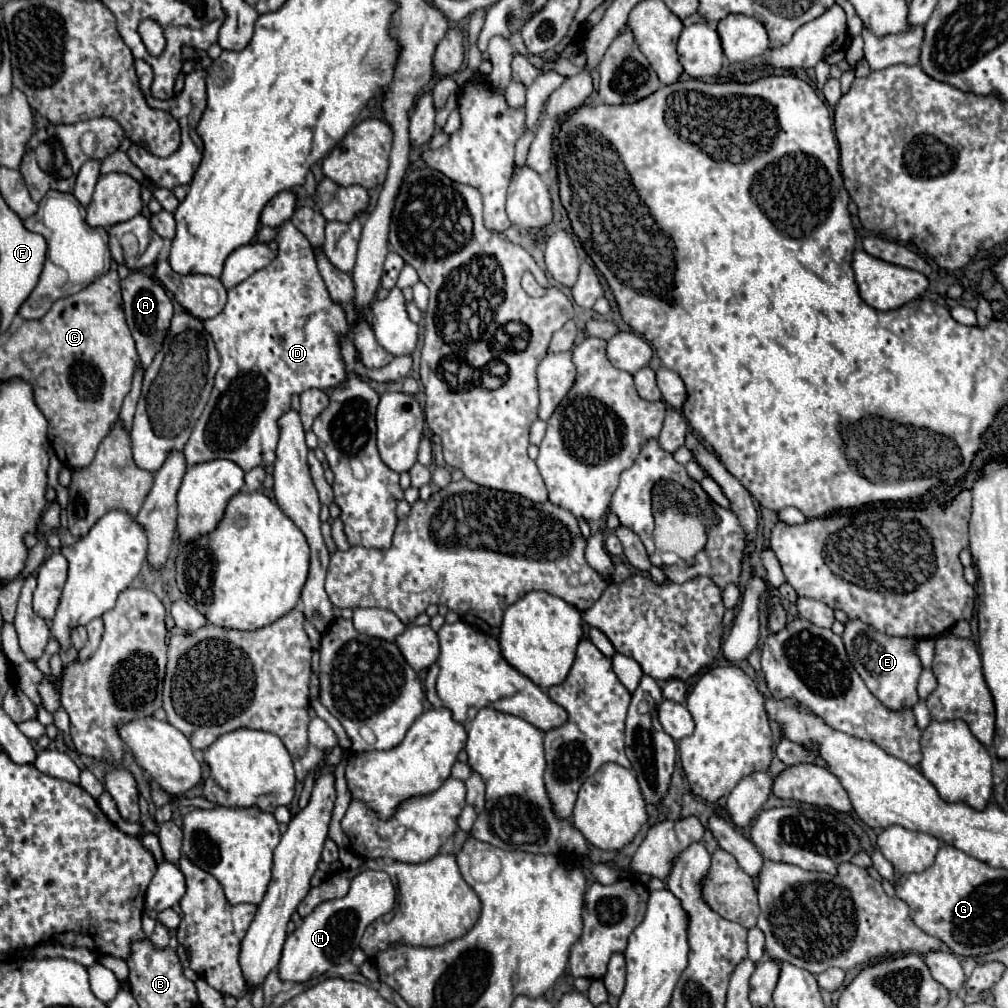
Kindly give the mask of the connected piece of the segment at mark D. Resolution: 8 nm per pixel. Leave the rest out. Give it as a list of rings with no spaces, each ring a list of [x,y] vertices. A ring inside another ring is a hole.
[[[291,222],[279,226],[275,240],[279,244],[277,258],[241,284],[233,286],[229,290],[225,308],[217,316],[203,320],[203,326],[211,334],[219,352],[221,366],[215,374],[215,384],[207,406],[197,420],[189,442],[183,448],[187,466],[225,458],[247,472],[255,466],[273,464],[275,446],[279,440],[277,420],[283,412],[289,410],[291,394],[301,394],[303,390],[315,386],[319,386],[321,390],[335,388],[347,378],[345,364],[337,348],[337,336],[345,336],[349,324],[345,320],[345,312],[329,298],[329,292],[317,270],[309,240]]]

